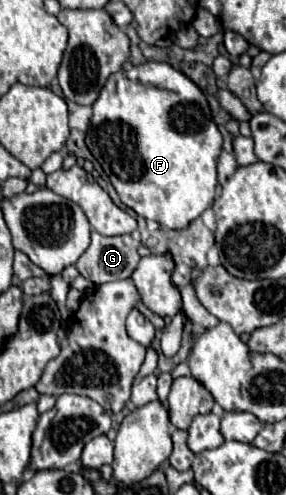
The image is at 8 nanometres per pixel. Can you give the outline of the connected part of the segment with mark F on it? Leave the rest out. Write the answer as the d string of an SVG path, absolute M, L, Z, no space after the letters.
M137 65L128 71L120 71L109 76L97 102L93 104L93 118L87 130L87 146L91 154L99 160L101 168L109 176L121 202L127 208L171 230L183 230L195 218L201 218L203 210L206 211L206 216L214 216L213 198L215 201L215 198L221 195L223 186L217 174L217 158L221 152L223 138L221 132L217 130L217 124L211 118L207 98L185 76L179 88L175 92L169 92L163 88L145 86L139 84L137 80L131 80L135 78L135 68Z

